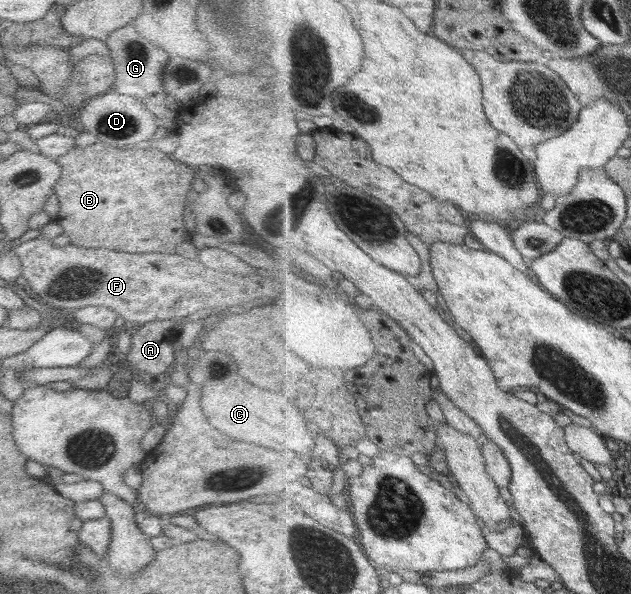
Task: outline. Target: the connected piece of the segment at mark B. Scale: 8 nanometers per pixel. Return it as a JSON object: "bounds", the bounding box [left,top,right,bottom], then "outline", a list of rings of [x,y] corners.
{"bounds":[53,141,195,254],"outline":[[[99,141],[85,148],[75,145],[69,152],[57,156],[55,161],[59,163],[61,169],[53,187],[53,193],[59,204],[56,223],[61,226],[62,235],[68,244],[81,248],[109,248],[117,252],[173,254],[173,248],[181,242],[181,234],[186,231],[183,225],[186,198],[195,192],[193,188],[195,175],[191,173],[189,166],[155,149],[121,149]]]}

